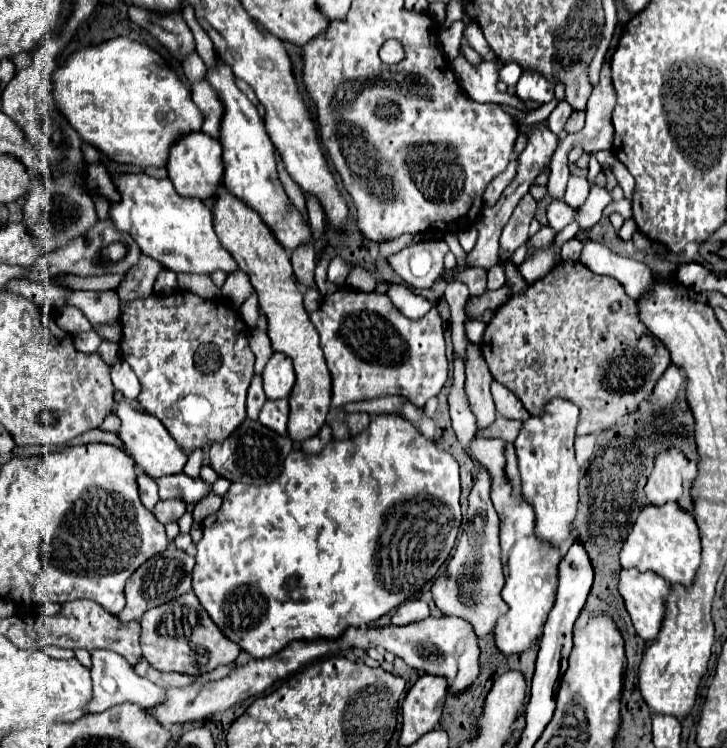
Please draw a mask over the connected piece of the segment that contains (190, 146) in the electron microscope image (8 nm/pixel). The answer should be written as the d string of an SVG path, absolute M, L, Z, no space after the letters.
M194 132L178 138L174 146L170 146L166 170L180 196L196 196L200 200L212 198L216 192L216 186L222 184L222 174L224 174L220 142L208 136L206 132Z

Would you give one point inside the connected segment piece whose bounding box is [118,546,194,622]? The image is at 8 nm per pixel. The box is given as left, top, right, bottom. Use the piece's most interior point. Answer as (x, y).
(168, 575)

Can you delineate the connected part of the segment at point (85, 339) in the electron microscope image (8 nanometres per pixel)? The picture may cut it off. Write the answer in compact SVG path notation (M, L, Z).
M90 330L90 332L82 332L82 334L76 334L74 336L74 344L78 346L78 350L82 352L96 352L98 346L102 344L102 338L96 330Z

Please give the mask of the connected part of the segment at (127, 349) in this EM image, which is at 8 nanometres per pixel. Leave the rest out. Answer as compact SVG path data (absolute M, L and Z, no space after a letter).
M178 290L168 296L148 296L132 306L126 306L120 314L122 358L136 372L142 392L138 402L142 408L164 422L172 438L186 446L190 454L208 442L224 442L246 418L246 390L254 376L254 354L248 346L248 326L240 318L236 308L230 308L224 300L206 300L198 294Z

